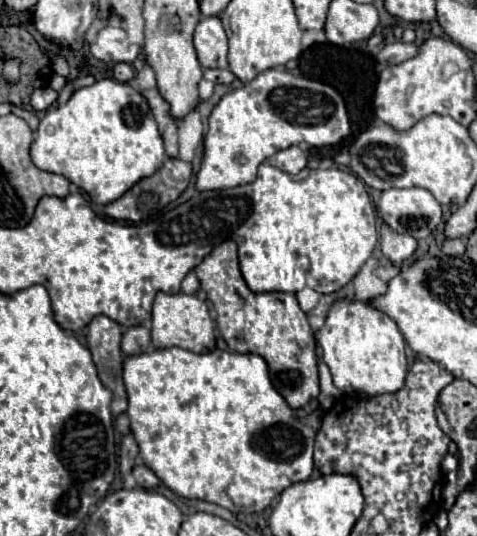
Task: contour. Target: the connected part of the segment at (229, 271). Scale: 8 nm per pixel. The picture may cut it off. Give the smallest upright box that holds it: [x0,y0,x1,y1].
[195,241,319,409]

